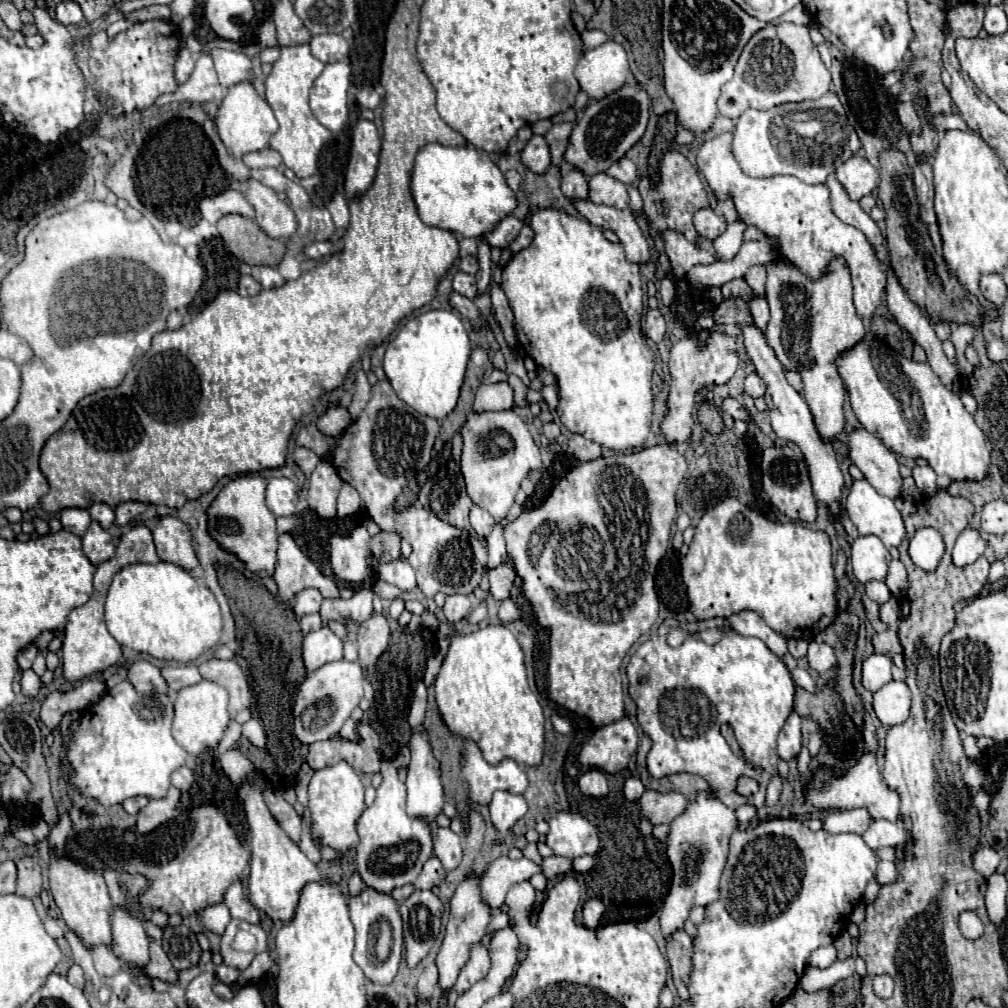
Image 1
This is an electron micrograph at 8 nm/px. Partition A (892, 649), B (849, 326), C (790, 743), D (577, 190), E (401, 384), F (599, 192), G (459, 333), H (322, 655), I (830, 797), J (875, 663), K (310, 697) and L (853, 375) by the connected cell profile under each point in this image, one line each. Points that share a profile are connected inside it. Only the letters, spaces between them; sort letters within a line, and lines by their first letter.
A
B
C
D
E G
F
H
I
J
K
L

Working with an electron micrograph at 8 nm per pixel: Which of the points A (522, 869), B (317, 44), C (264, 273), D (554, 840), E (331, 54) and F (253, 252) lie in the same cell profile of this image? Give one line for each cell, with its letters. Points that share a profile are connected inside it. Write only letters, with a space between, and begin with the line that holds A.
A
B E
C
D
F

